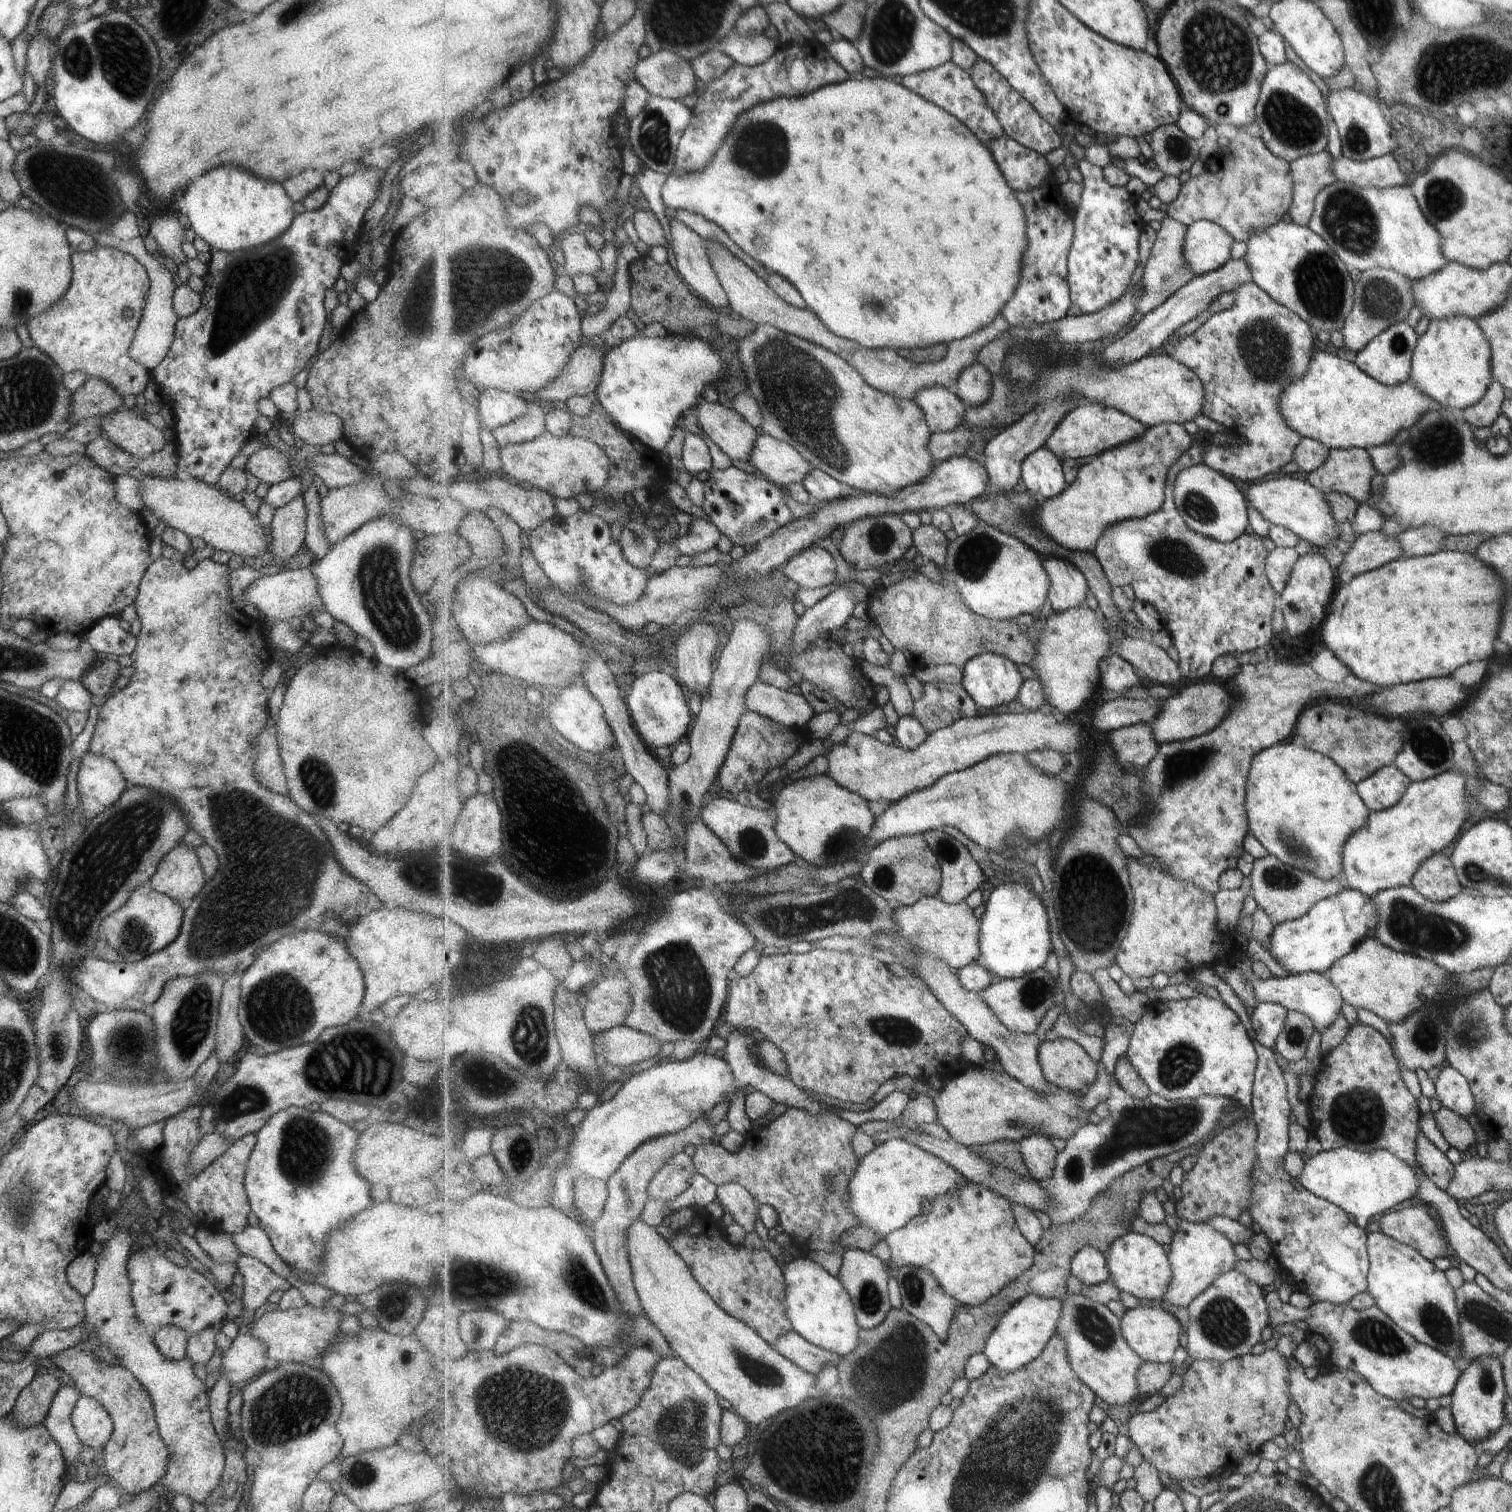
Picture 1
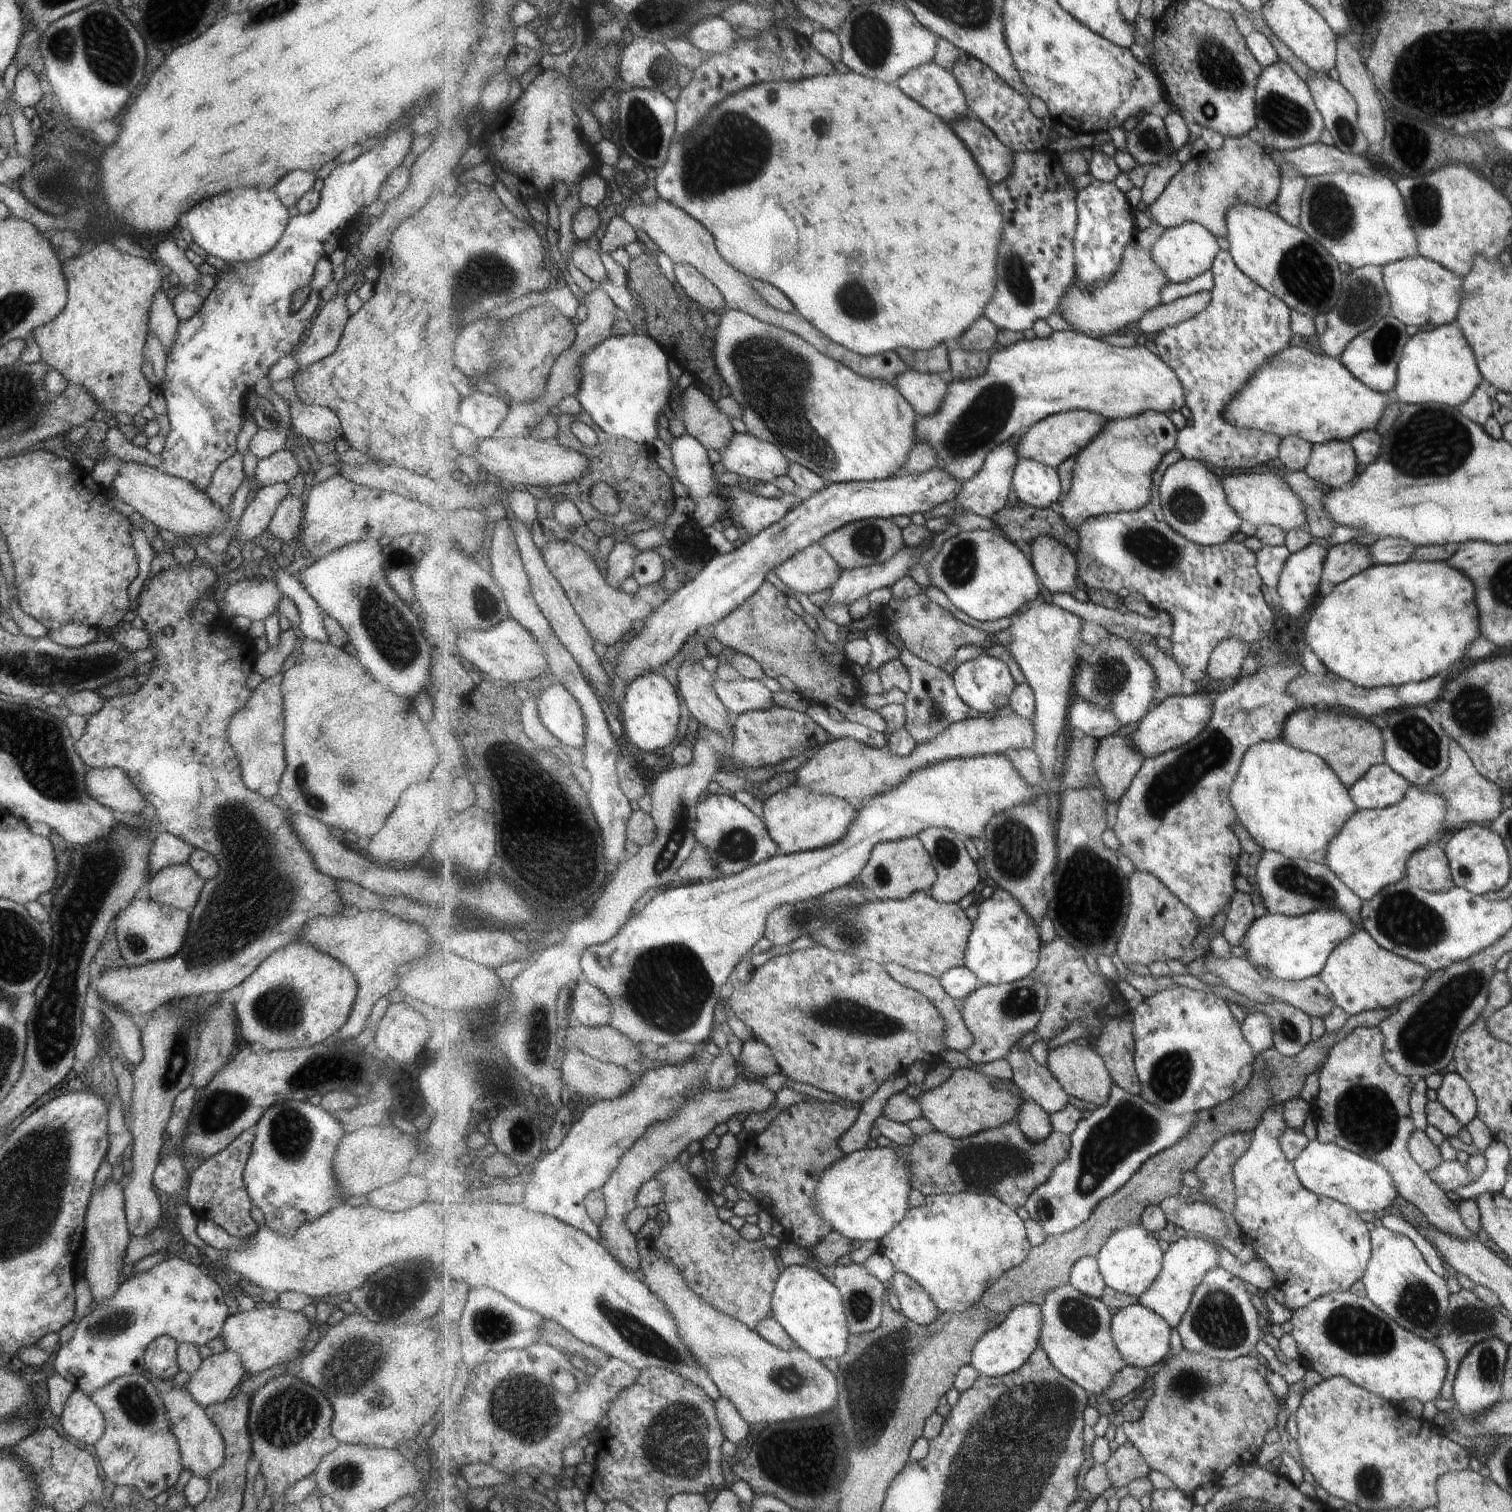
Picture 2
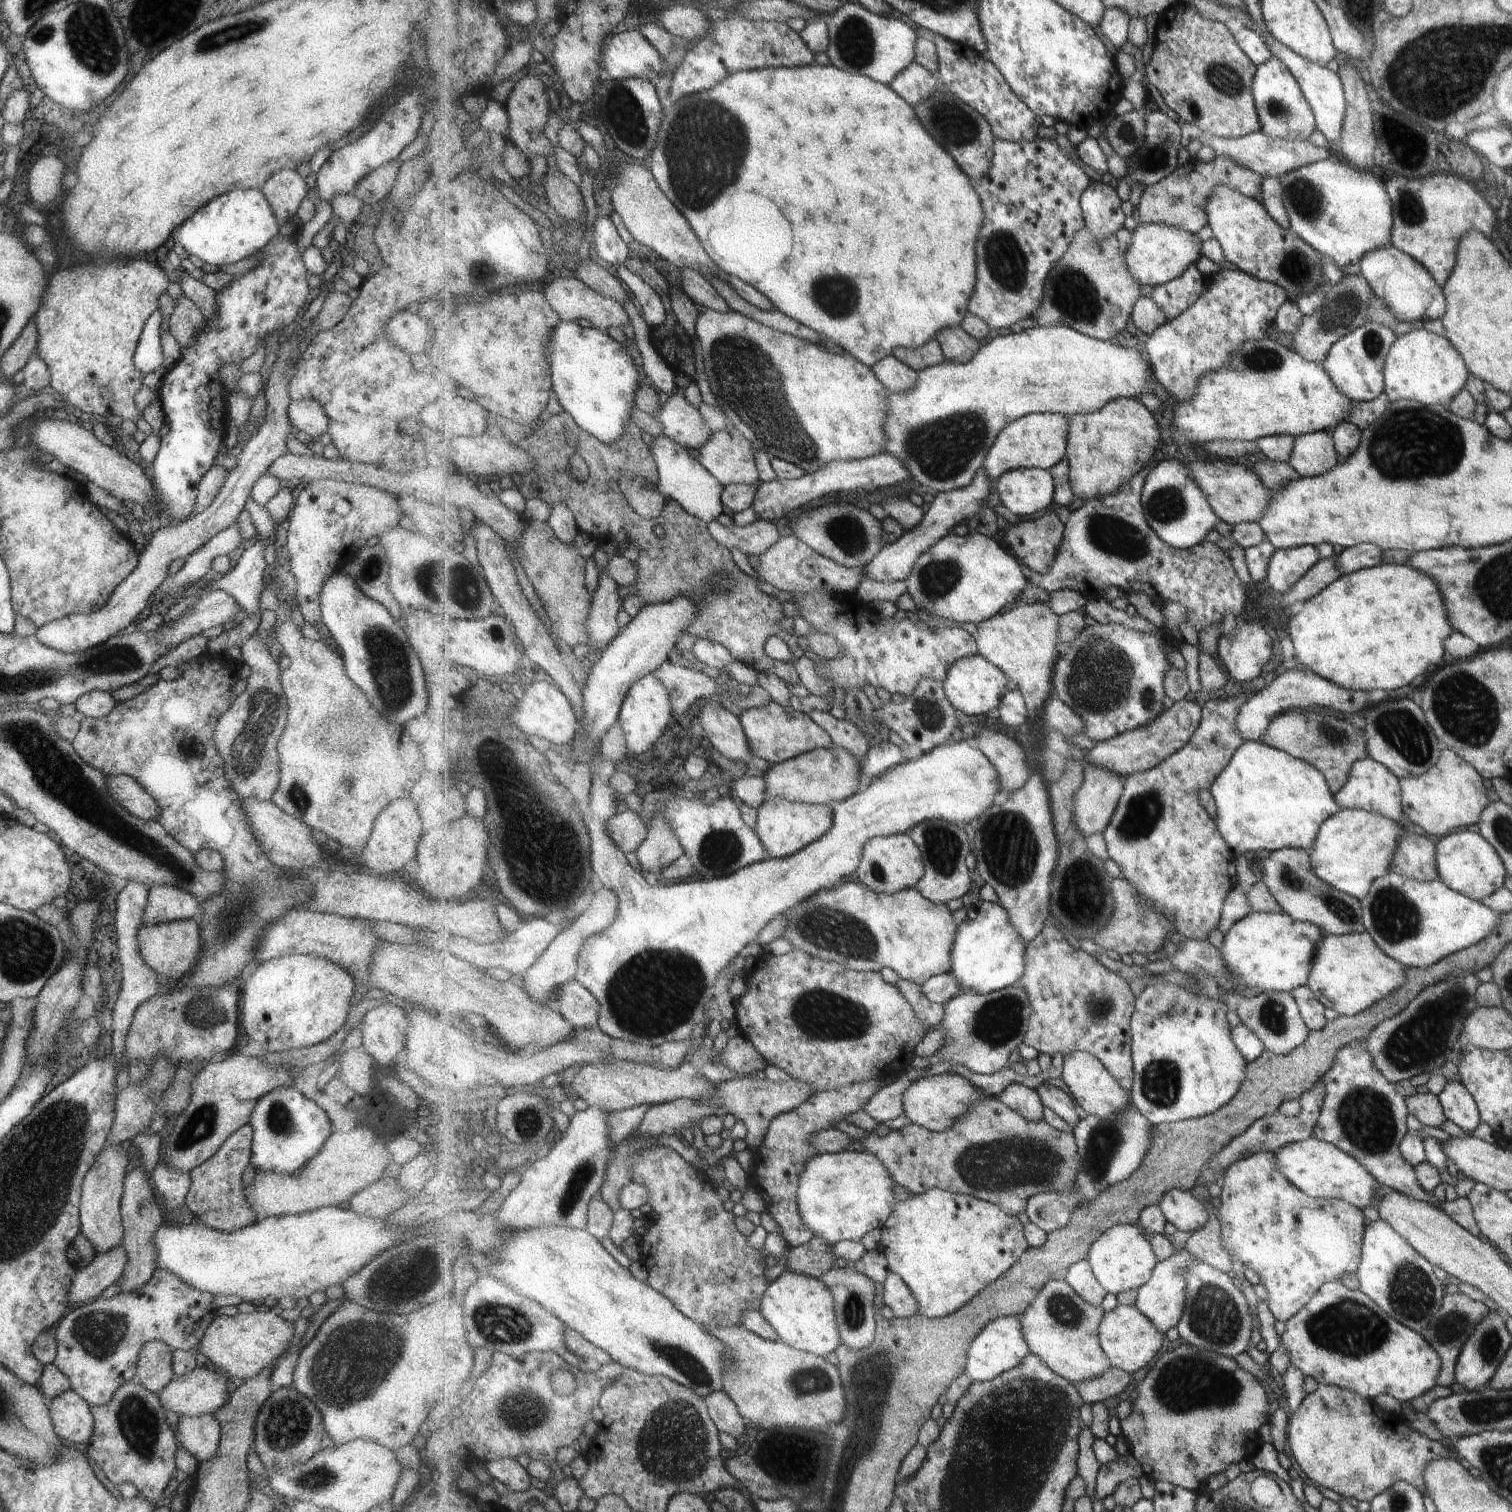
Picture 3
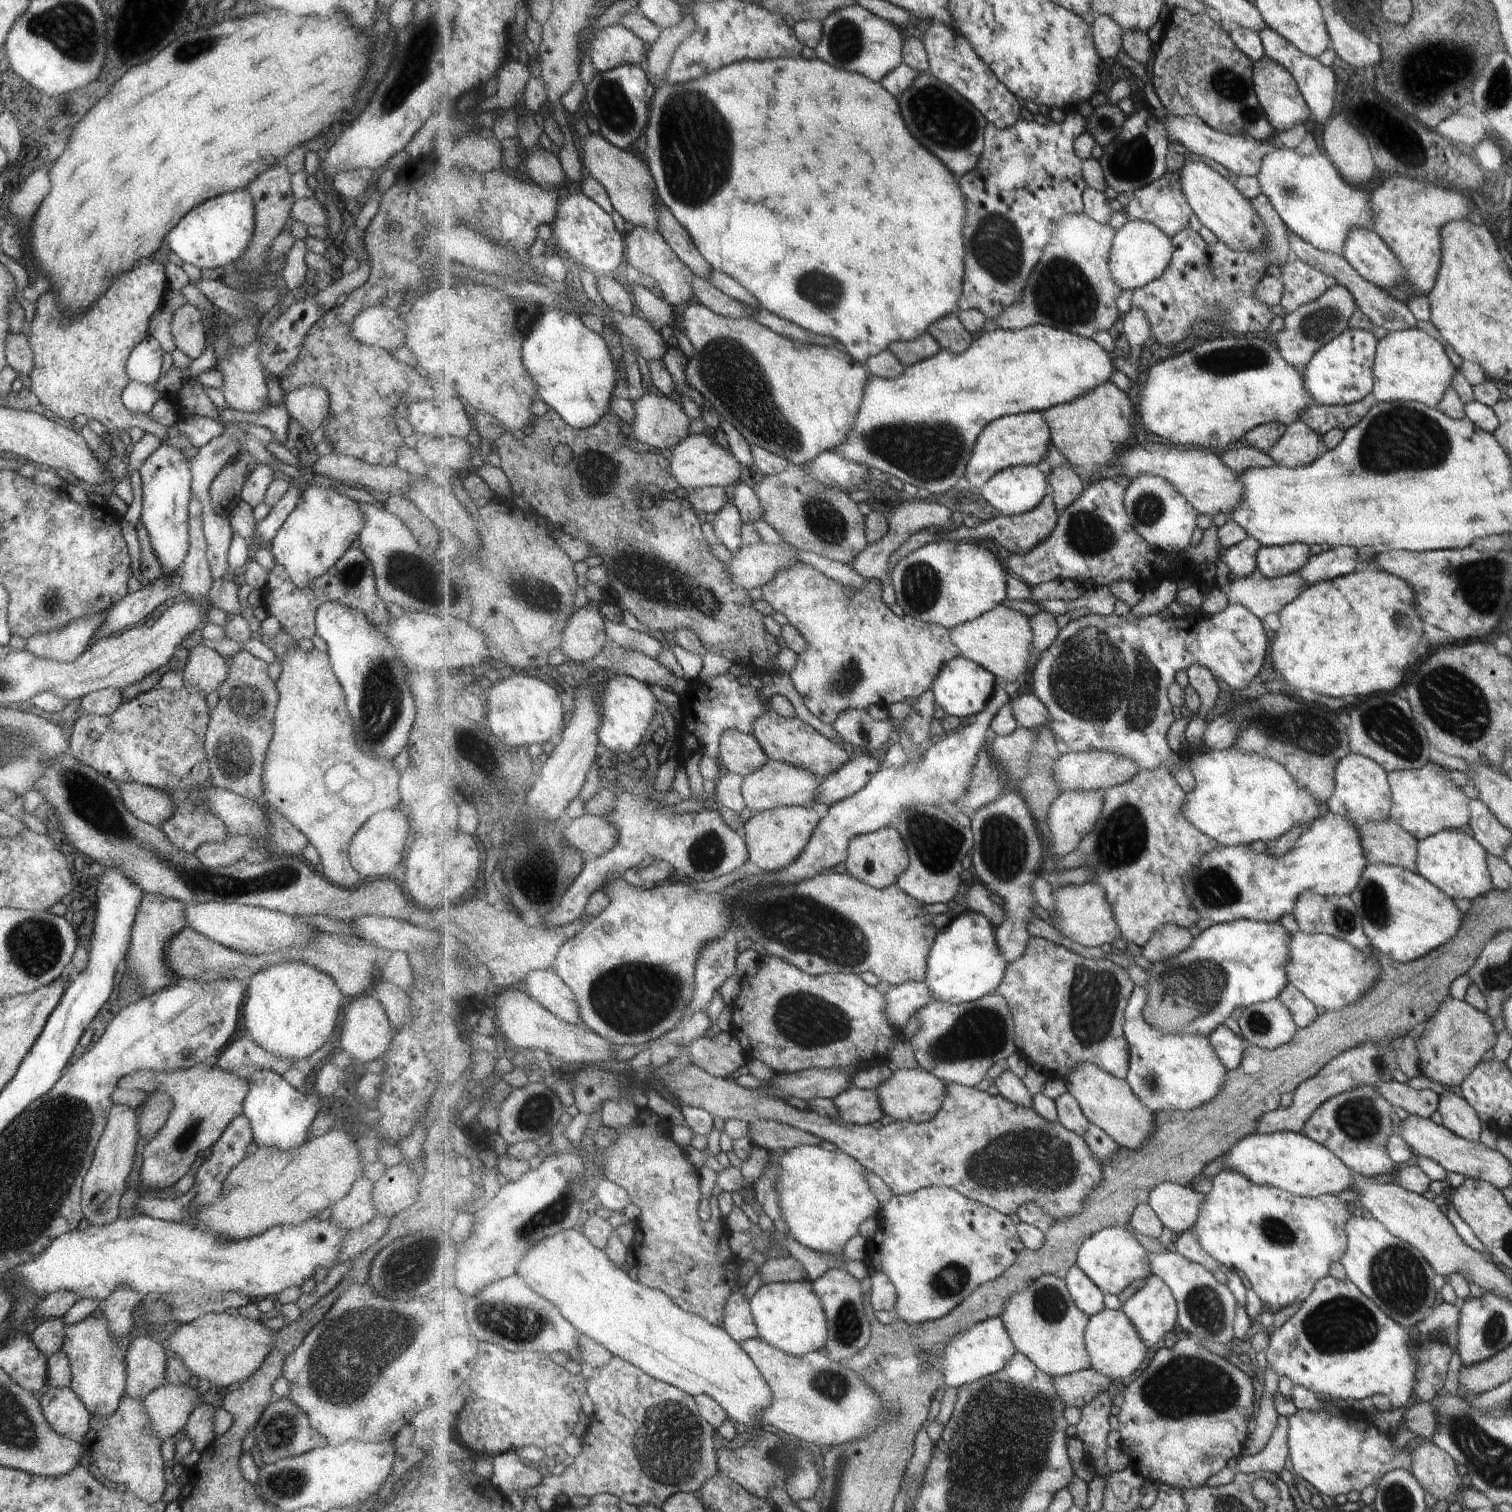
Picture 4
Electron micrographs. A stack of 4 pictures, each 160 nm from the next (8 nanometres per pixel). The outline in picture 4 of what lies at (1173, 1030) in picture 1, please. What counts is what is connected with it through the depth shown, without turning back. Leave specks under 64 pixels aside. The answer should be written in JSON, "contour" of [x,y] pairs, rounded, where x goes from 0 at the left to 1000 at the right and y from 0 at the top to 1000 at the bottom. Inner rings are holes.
{"contour":[[[751,652],[745,667],[743,683],[747,690],[747,706],[745,713],[751,725],[763,736],[768,735],[790,735],[806,726],[812,716],[812,709],[798,685],[770,683],[760,677],[757,667],[761,656]]]}

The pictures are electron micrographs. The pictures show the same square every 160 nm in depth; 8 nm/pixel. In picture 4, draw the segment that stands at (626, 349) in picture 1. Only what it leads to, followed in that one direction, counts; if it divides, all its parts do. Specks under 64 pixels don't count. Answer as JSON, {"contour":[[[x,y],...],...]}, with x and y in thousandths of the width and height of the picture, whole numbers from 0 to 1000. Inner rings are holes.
{"contour":[[[360,204],[357,208],[352,209],[347,225],[346,225],[346,241],[355,254],[355,261],[359,266],[366,270],[376,281],[388,284],[397,279],[401,274],[405,258],[408,255],[408,242],[405,239],[403,229],[397,221],[384,212],[383,209],[368,204]]]}

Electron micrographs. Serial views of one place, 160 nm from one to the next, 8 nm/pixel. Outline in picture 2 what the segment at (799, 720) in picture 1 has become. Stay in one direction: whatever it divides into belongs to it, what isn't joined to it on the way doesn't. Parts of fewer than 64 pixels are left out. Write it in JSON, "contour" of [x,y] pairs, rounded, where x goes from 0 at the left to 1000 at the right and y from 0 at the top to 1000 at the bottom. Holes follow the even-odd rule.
{"contour":[[[474,449],[472,456],[485,474],[495,470],[508,470],[513,467],[511,458],[503,450],[490,449],[479,451]]]}

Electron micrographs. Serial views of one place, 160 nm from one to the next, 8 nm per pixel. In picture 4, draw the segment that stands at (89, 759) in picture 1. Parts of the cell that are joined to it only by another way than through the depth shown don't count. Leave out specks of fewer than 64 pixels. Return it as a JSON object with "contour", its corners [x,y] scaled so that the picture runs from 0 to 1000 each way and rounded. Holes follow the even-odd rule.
{"contour":[[[89,517],[78,519],[78,522],[79,530],[91,542],[105,547],[116,538],[113,524]]]}

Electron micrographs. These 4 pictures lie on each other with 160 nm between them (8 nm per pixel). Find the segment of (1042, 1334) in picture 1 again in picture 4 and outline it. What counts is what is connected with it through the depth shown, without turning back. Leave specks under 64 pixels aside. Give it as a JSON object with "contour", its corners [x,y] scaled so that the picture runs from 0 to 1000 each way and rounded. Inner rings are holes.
{"contour":[[[655,871],[646,876],[641,880],[632,883],[630,889],[626,892],[623,899],[624,907],[626,910],[626,917],[635,918],[644,915],[649,911],[662,907],[674,894],[669,886],[668,881],[662,871]]]}

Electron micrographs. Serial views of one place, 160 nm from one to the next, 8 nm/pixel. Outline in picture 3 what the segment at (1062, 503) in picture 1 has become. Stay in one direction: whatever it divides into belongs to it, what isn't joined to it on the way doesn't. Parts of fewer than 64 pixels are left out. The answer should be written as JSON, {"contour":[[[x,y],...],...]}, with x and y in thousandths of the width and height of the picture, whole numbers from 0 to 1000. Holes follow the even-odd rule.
{"contour":[[[737,264],[731,270],[717,274],[706,274],[708,279],[706,289],[706,304],[708,306],[708,318],[713,330],[712,334],[720,331],[728,330],[731,327],[736,327],[747,319],[751,314],[759,310],[759,306],[764,302],[765,294],[768,292],[767,278],[763,272],[753,264]]]}

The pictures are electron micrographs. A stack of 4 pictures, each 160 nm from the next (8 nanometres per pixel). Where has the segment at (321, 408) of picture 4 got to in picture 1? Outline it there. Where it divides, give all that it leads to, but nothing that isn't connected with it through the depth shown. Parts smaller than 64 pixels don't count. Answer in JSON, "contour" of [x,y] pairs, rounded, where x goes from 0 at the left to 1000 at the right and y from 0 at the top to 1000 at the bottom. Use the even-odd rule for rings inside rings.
{"contour":[[[207,270],[197,272],[192,282],[195,293],[213,294],[226,290],[226,278]]]}

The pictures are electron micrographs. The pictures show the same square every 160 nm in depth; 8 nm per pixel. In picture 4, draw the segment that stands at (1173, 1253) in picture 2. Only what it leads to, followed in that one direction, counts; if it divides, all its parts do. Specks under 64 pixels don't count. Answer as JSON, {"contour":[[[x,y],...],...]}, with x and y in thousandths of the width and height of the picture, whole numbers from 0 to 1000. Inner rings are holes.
{"contour":[[[762,843],[757,851],[741,865],[761,892],[774,884],[779,875],[779,860],[767,843]]]}

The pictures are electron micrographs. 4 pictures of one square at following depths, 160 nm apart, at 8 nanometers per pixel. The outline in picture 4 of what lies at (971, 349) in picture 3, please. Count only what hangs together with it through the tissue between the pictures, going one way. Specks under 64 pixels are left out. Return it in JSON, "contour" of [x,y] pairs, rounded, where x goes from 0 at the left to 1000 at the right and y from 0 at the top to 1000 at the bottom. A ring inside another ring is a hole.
{"contour":[[[633,208],[621,211],[614,219],[624,231],[626,231],[632,234],[638,233],[645,224],[645,221],[638,217]]]}

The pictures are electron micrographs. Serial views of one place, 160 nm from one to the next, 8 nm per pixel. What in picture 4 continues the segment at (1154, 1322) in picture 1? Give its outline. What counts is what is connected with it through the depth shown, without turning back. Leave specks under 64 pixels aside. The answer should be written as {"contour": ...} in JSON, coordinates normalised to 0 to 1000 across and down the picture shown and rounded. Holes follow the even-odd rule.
{"contour":[[[742,865],[731,866],[722,871],[718,878],[718,890],[722,899],[722,905],[728,909],[731,908],[735,912],[745,911],[751,909],[756,903],[756,899],[760,896],[759,889],[755,886],[750,874]]]}

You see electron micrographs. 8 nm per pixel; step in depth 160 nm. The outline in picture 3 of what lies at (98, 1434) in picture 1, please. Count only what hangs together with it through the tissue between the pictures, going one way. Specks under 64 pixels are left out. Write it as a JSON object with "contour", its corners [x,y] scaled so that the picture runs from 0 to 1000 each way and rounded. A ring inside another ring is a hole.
{"contour":[[[46,918],[31,927],[36,948],[44,955],[55,955],[60,950],[62,940],[60,930]]]}

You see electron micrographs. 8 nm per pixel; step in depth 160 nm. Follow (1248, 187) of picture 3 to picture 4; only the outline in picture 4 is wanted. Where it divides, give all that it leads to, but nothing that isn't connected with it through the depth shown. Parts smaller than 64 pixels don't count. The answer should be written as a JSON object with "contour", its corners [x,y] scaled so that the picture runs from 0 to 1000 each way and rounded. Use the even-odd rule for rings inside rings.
{"contour":[[[781,112],[777,114],[772,113],[768,118],[751,126],[749,128],[749,132],[744,137],[745,144],[765,148],[774,157],[776,157],[779,153],[786,149],[787,144],[790,142],[784,132],[784,128],[782,128],[782,115],[780,114]]]}

